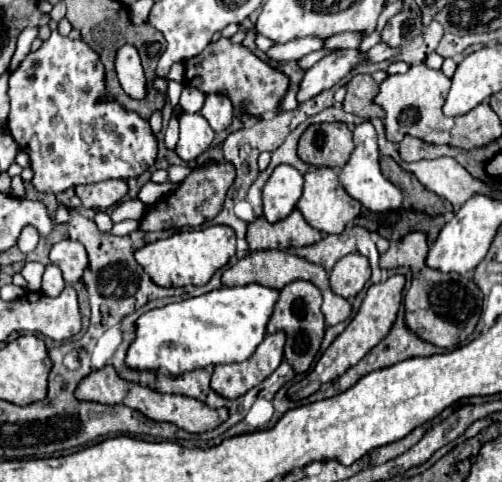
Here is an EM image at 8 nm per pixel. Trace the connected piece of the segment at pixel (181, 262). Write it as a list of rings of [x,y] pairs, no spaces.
[[[211,225],[205,229],[177,231],[167,239],[157,239],[135,251],[137,263],[159,287],[205,285],[217,269],[235,255],[235,231],[227,225]]]

